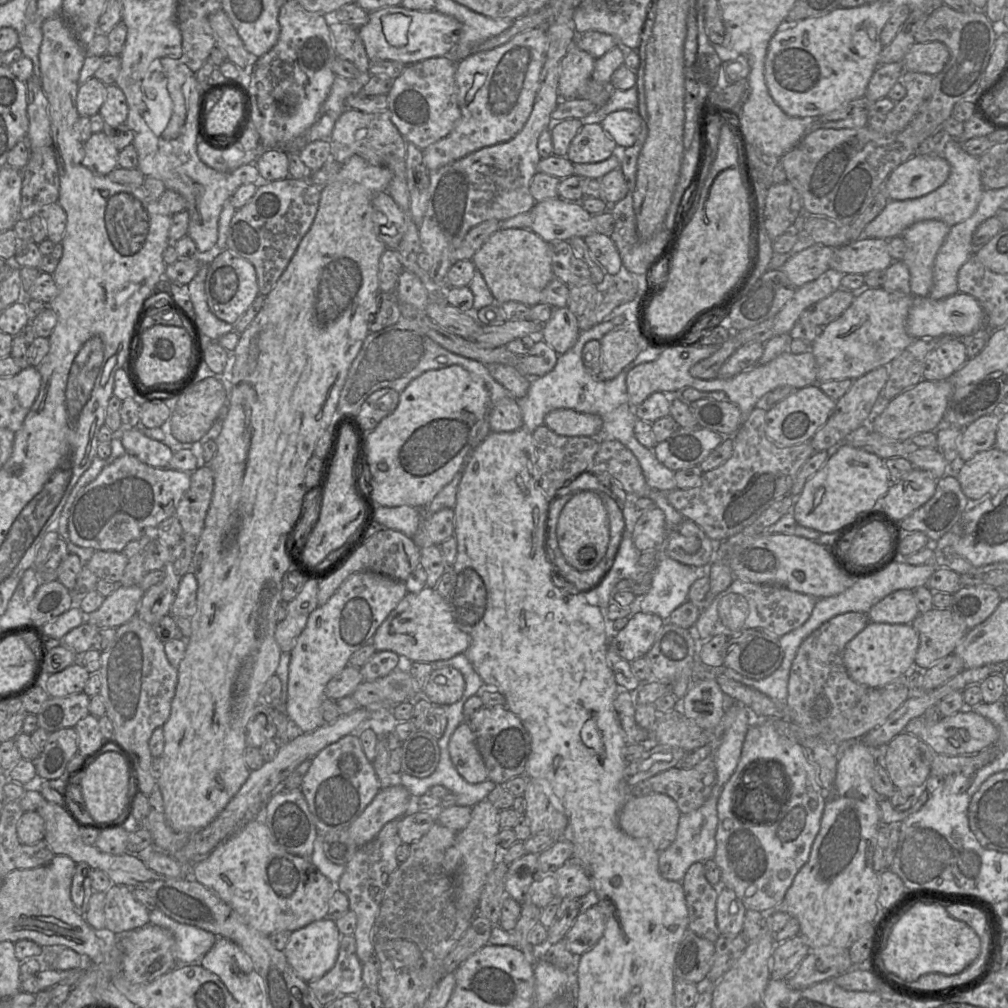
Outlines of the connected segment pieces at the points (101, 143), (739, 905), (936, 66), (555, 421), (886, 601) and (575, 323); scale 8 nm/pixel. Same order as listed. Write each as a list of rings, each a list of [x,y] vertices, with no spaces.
[[[106,128],[84,143],[83,165],[96,175],[109,176],[118,167],[118,153]]]
[[[720,887],[716,902],[716,922],[720,934],[736,936],[742,932],[746,907],[735,892]]]
[[[939,41],[915,42],[906,52],[902,64],[906,71],[939,74],[950,58],[948,47]]]
[[[560,408],[548,412],[544,424],[559,435],[595,437],[601,430],[603,421],[597,414]]]
[[[897,590],[876,603],[867,613],[869,622],[911,624],[920,614],[912,590]]]
[[[567,307],[556,308],[551,318],[542,326],[538,337],[551,346],[558,354],[568,351],[580,334],[579,317]]]

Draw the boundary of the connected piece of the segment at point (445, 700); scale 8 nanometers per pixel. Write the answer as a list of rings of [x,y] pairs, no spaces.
[[[451,666],[433,669],[422,691],[422,696],[433,705],[448,707],[458,702],[465,690],[462,673]]]

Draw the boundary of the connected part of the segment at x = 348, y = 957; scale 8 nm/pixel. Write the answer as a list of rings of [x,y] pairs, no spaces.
[[[343,935],[337,960],[331,970],[321,978],[308,982],[318,1003],[326,1006],[346,995],[355,995],[365,987],[362,979],[362,963],[356,952],[353,935]]]

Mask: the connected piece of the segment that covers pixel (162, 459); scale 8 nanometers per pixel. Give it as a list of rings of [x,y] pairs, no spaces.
[[[141,427],[123,428],[118,435],[126,453],[156,468],[166,468],[173,452],[163,442],[147,437]]]

